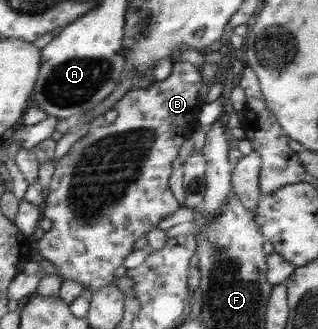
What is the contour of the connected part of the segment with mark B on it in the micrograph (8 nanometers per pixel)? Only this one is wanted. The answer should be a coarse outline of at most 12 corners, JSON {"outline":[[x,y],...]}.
{"outline":[[201,71],[126,92],[55,165],[37,251],[93,291],[182,207]]}

